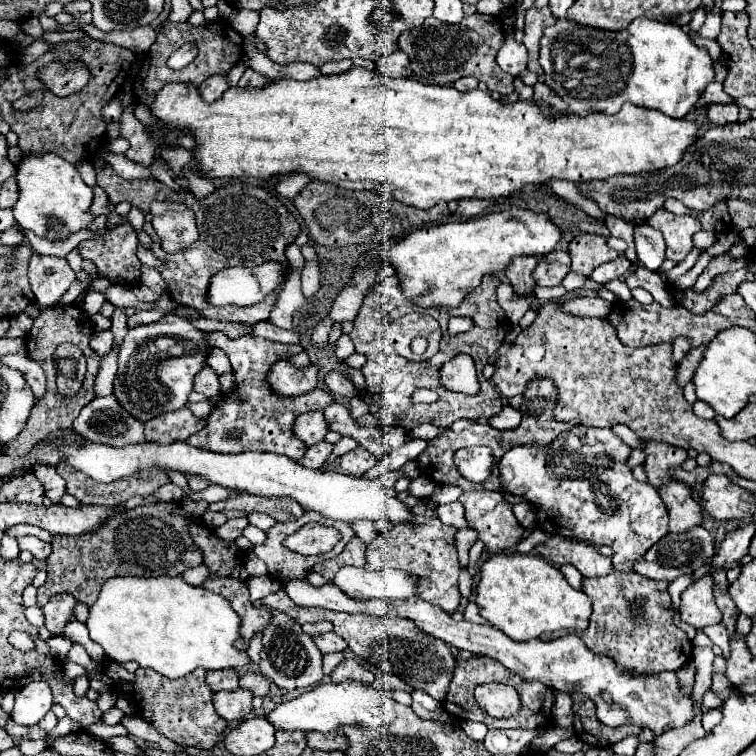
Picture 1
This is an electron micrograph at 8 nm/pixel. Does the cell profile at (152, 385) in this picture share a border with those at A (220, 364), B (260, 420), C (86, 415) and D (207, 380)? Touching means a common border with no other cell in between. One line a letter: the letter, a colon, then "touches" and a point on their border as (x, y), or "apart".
A: touches (206, 354)
B: touches (208, 340)
C: touches (127, 410)
D: touches (196, 374)

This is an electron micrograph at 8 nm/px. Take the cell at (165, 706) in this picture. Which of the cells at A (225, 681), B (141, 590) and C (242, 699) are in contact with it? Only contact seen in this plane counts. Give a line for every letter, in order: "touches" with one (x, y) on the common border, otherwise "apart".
A: touches (208, 684)
B: touches (172, 678)
C: touches (217, 711)

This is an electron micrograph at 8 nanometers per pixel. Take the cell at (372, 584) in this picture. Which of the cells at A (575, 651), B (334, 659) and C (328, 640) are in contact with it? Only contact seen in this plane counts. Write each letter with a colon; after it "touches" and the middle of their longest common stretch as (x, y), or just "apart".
A: touches (368, 599)
B: apart
C: apart

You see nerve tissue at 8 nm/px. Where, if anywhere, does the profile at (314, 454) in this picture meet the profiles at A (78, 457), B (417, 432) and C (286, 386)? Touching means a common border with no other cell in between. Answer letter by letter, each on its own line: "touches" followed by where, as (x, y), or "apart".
A: touches (307, 467)
B: apart
C: apart

